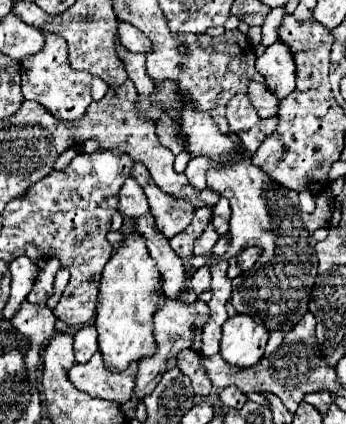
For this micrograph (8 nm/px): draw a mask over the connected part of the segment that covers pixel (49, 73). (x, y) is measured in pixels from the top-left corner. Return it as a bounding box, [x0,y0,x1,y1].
[22,34,92,122]

